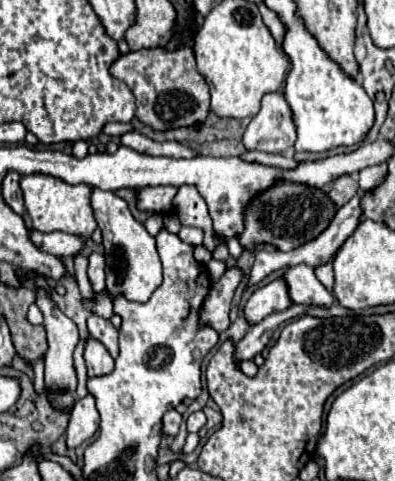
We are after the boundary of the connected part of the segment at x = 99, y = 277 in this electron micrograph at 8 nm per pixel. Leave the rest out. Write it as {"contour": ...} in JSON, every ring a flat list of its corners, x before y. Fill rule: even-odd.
{"contour":[[93,252,89,256,89,280,91,280,91,288,93,292,103,292,105,290,105,258,103,254]]}

